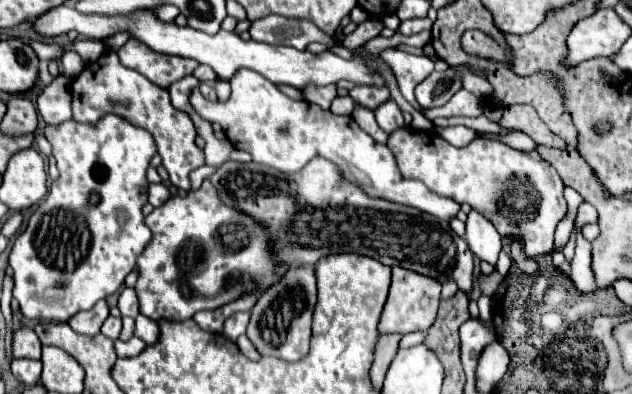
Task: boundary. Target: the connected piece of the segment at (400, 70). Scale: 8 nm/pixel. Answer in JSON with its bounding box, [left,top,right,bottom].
[378,48,434,112]

